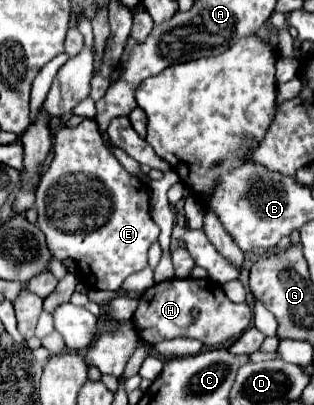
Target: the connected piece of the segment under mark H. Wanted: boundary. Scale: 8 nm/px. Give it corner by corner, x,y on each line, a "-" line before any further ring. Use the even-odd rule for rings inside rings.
170,279
156,283
142,293
134,313
136,317
132,317
132,323
146,345
156,345
176,337
192,337
200,339
208,347
216,347
220,343
238,339
252,321
252,309
246,303
232,303
224,295
222,285
212,279
-
192,309
198,309
194,319

